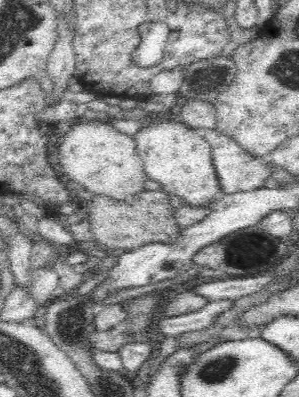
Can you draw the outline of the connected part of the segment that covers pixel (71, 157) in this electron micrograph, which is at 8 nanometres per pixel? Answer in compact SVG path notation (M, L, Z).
M109 120L77 121L61 136L58 159L64 179L75 182L79 188L91 194L113 200L129 201L135 194L143 192L143 184L148 179L143 172L142 158L138 155L134 138L117 131Z

